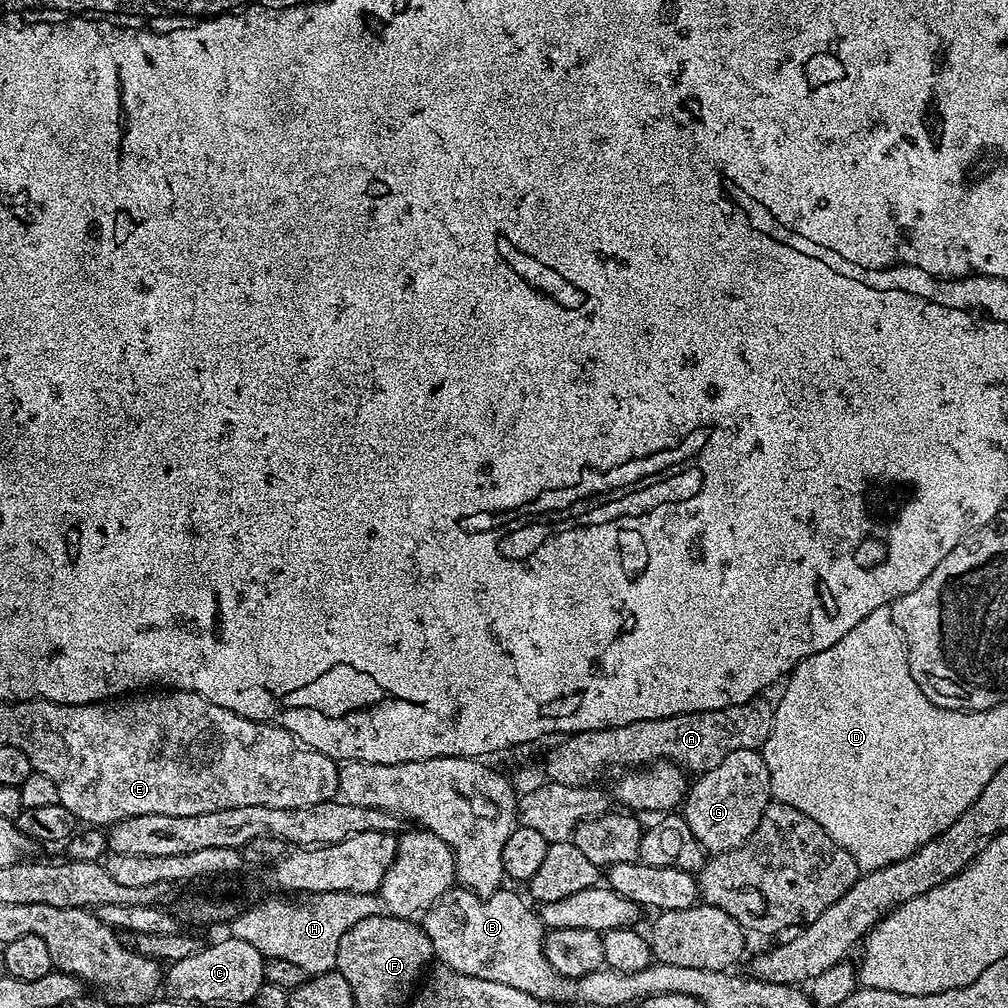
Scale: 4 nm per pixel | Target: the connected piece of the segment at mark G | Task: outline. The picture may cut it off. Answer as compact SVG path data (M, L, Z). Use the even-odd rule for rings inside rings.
M747 748L728 754L716 767L701 773L690 785L682 805L682 815L690 832L707 853L740 848L757 829L762 814L772 800L769 770L764 755Z

